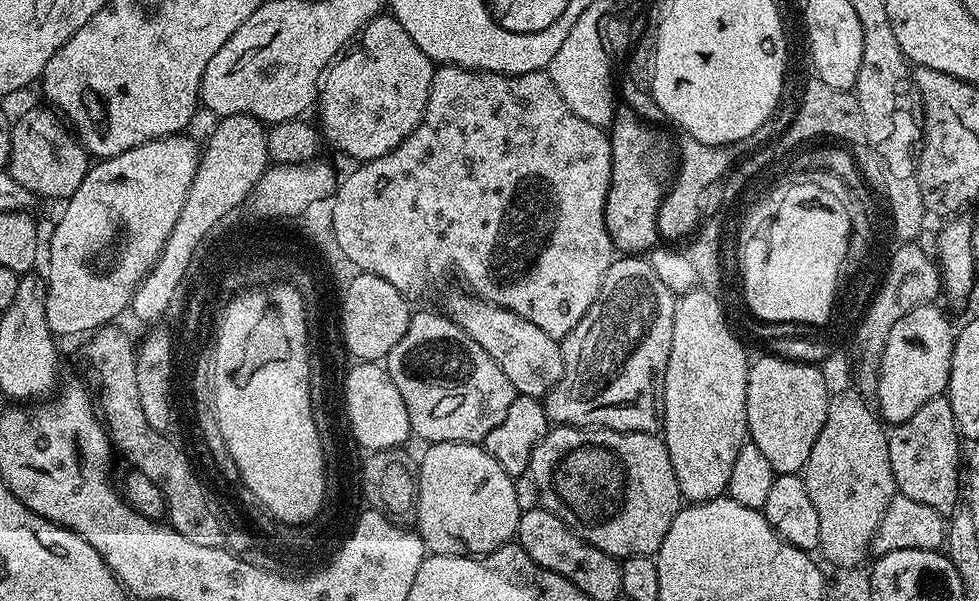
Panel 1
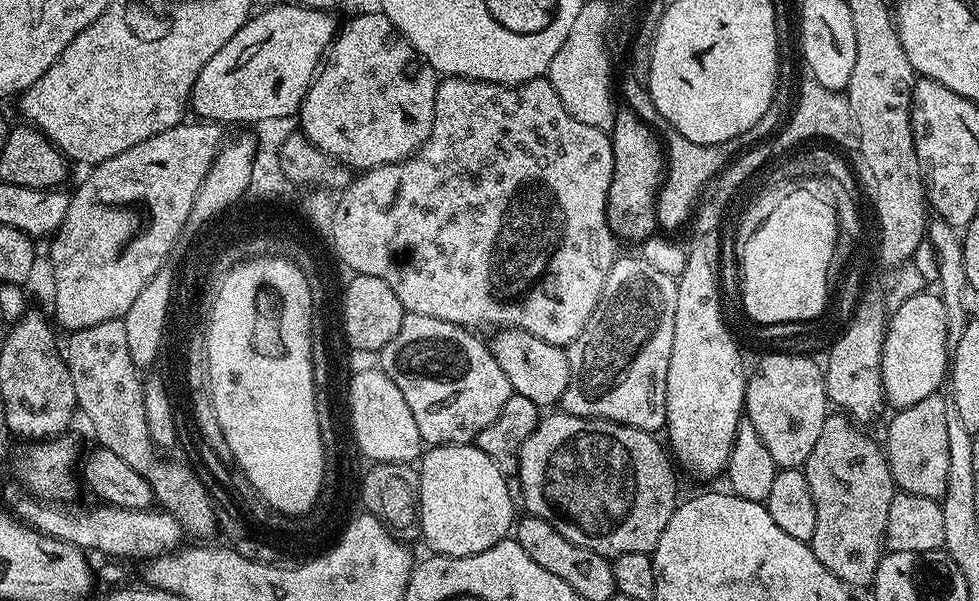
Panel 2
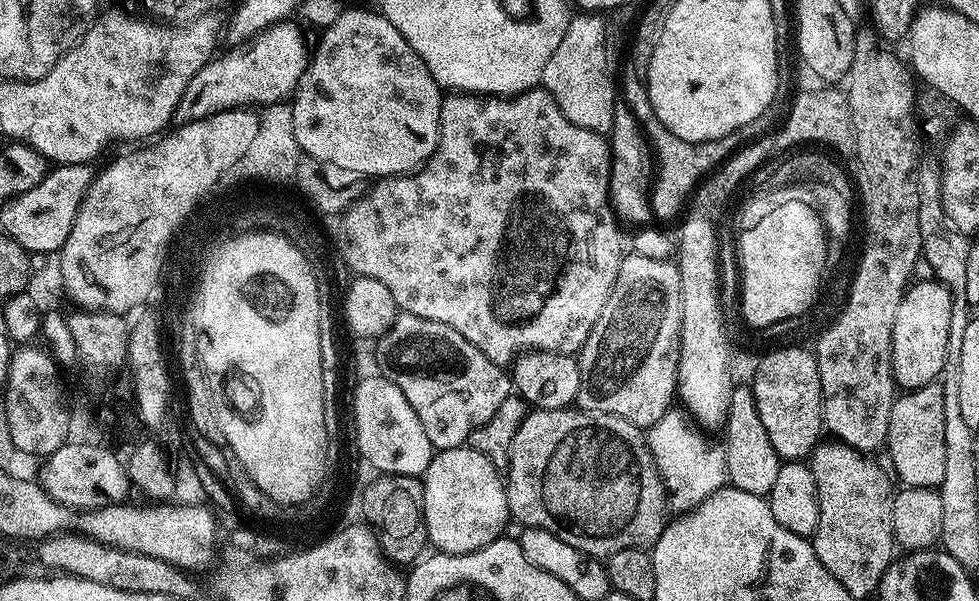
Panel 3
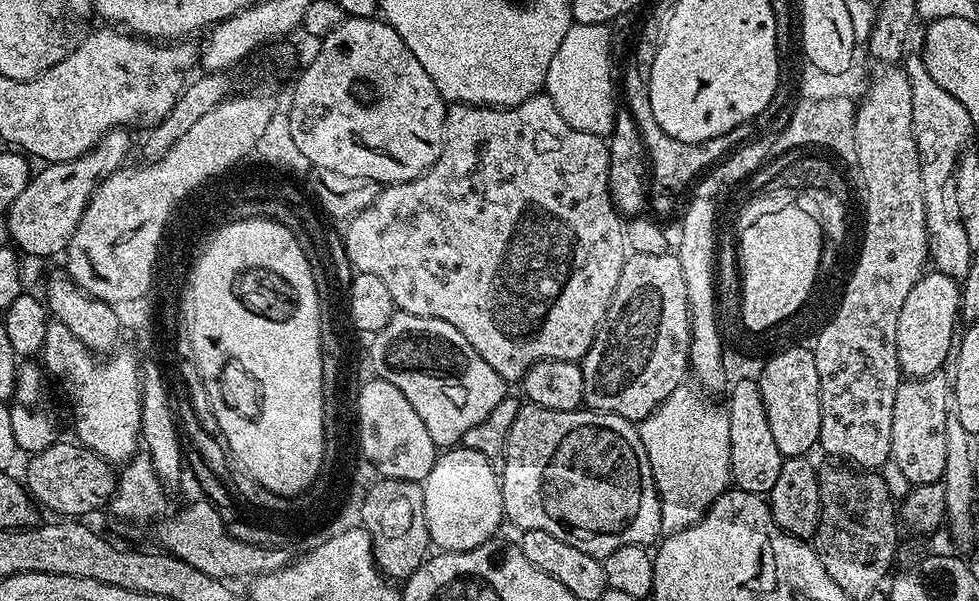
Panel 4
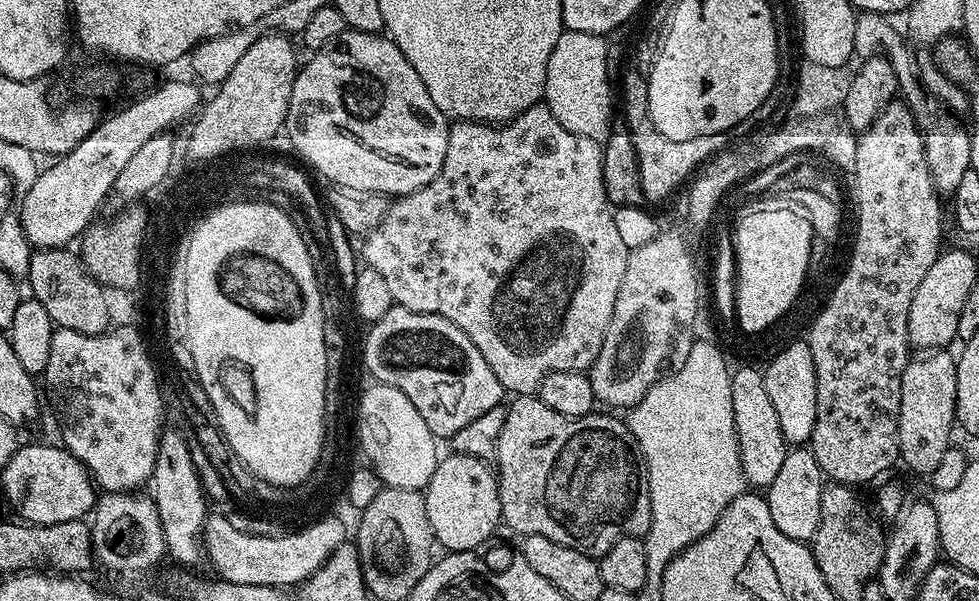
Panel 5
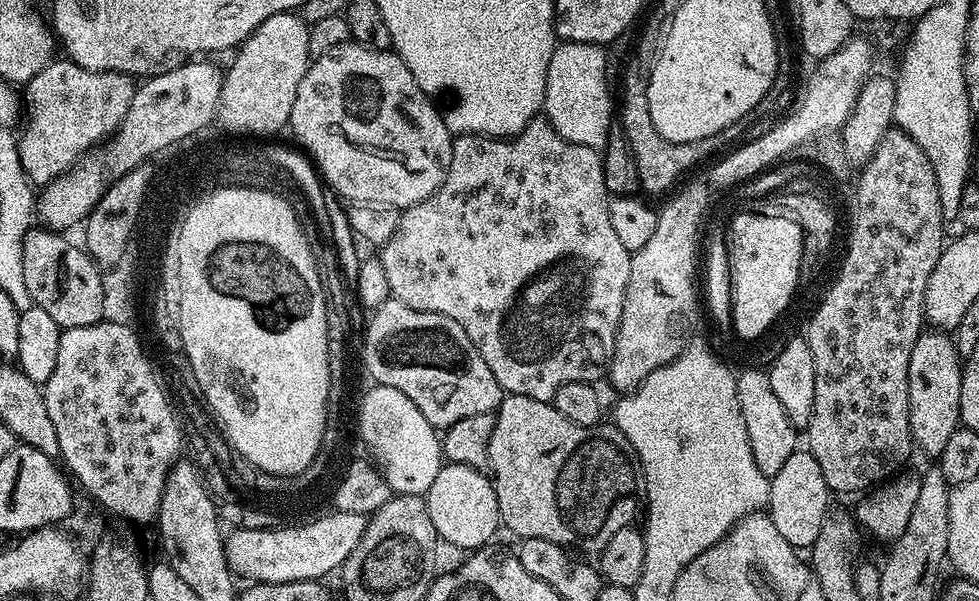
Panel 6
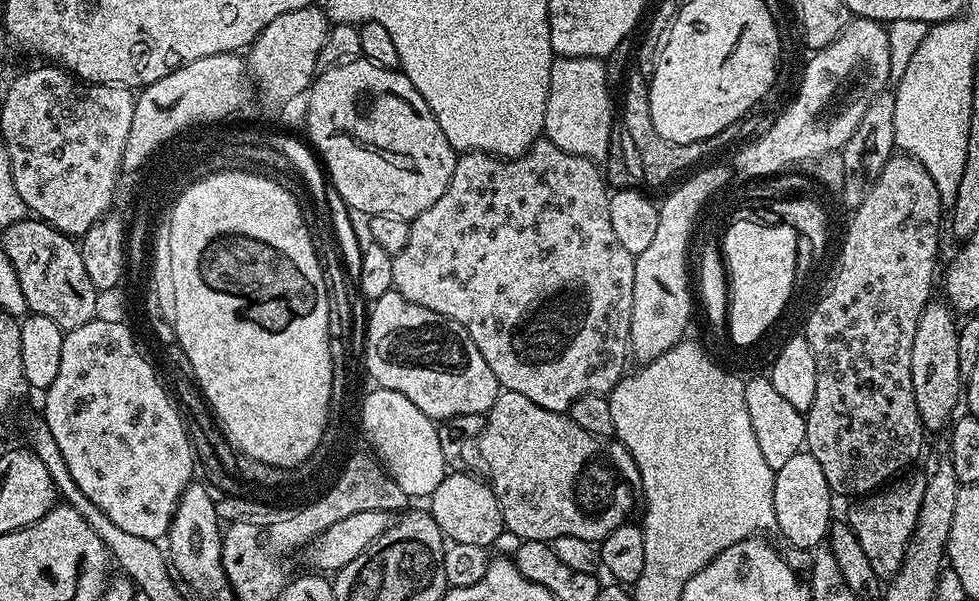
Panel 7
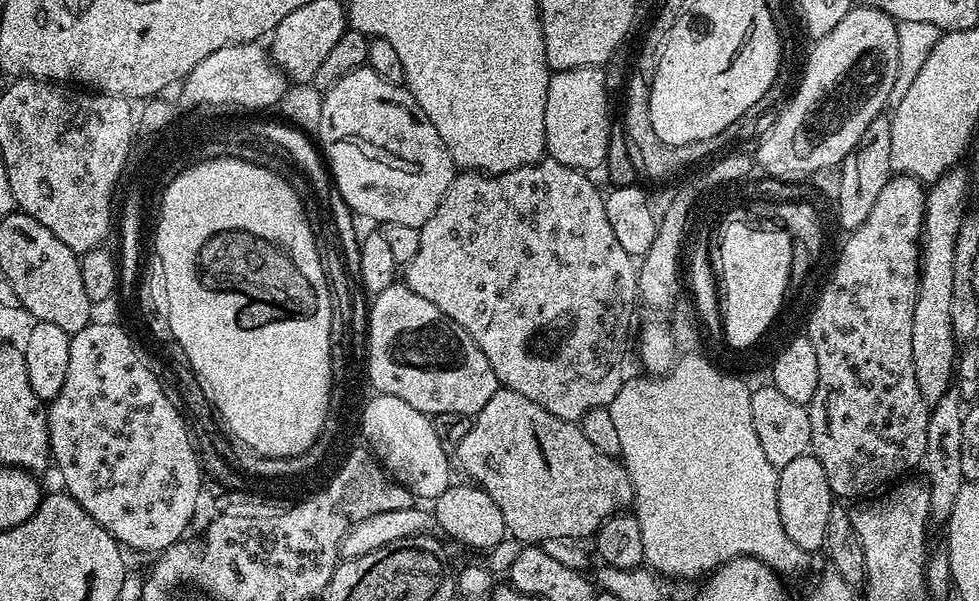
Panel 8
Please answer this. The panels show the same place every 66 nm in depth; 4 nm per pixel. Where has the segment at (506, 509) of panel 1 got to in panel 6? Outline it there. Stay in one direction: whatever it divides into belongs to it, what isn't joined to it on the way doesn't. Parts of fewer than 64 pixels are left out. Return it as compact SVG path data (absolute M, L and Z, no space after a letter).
M445 463L434 478L434 486L426 493L430 522L445 545L480 550L501 527L495 483L481 469L465 464Z

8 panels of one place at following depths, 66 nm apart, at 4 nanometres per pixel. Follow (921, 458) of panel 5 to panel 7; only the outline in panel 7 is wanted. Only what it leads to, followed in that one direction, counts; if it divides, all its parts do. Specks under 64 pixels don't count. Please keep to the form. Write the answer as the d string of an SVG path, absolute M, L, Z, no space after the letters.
M929 302L922 310L918 330L914 330L914 350L910 350L914 402L918 402L920 420L929 433L939 428L947 429L956 403L962 400L962 377L958 370L958 320L955 320L957 317L947 303L939 303Z

